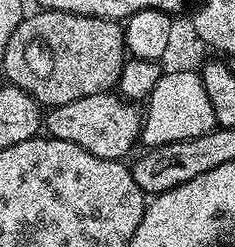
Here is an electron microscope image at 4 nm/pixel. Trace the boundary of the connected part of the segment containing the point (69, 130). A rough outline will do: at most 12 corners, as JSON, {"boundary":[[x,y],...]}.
{"boundary":[[105,91],[49,108],[44,131],[96,157],[139,142],[137,102]]}

